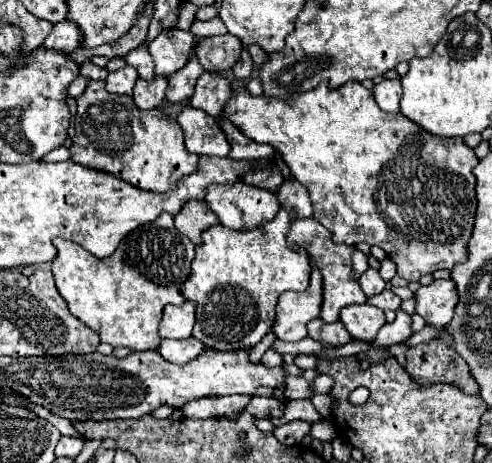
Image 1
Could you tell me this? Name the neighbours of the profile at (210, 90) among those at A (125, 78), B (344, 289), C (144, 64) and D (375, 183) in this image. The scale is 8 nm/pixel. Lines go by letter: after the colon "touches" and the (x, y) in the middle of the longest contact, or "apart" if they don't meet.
A: apart
B: apart
C: apart
D: touches (228, 99)

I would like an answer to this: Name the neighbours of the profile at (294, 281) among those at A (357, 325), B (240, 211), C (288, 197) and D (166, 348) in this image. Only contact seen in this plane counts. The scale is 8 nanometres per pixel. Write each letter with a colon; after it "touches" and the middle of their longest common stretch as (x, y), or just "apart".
A: apart
B: touches (251, 229)
C: touches (288, 211)
D: touches (199, 339)

